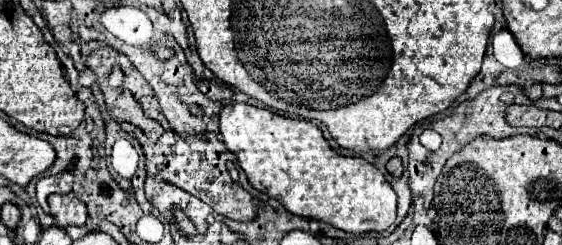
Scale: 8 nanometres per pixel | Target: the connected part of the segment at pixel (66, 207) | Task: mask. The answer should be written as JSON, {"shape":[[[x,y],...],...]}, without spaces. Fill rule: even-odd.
{"shape":[[[72,192],[70,194],[50,194],[48,198],[48,206],[50,206],[50,214],[54,218],[54,222],[60,228],[66,226],[84,226],[88,212],[84,202],[80,202]]]}

